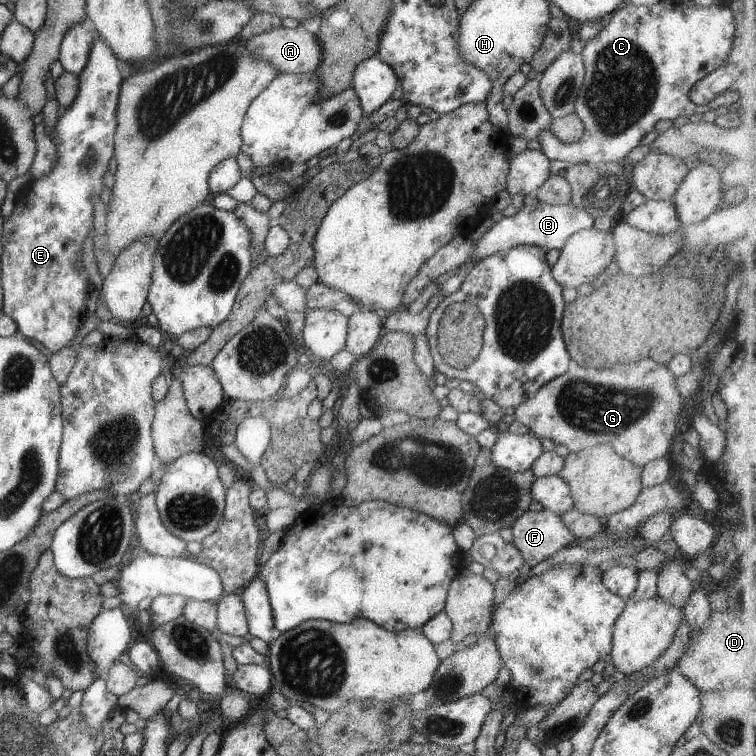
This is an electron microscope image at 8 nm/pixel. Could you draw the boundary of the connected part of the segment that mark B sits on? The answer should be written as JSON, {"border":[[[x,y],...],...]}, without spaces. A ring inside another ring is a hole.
{"border":[[[537,203],[531,208],[523,206],[516,214],[509,218],[502,217],[495,222],[479,240],[474,242],[470,258],[474,264],[480,259],[490,256],[499,250],[509,249],[520,245],[538,247],[544,253],[551,249],[561,251],[569,236],[582,229],[591,229],[594,218],[582,209],[574,208],[570,203],[565,205],[547,205]]]}

